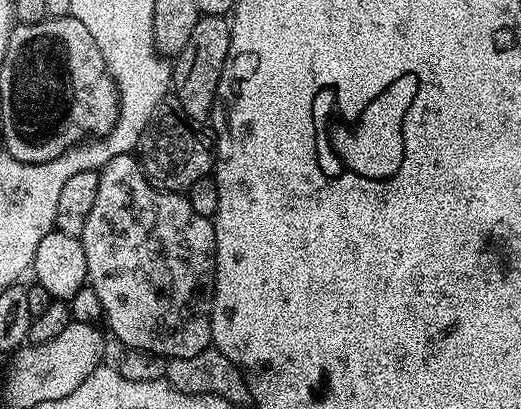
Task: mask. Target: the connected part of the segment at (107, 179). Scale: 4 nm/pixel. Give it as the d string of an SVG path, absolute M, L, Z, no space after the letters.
M137 155L117 156L112 158L98 172L100 186L96 190L96 203L88 214L88 222L84 222L84 230L81 234L81 242L84 246L84 258L86 259L86 279L88 287L96 290L96 298L100 298L100 306L104 317L105 327L110 327L109 335L119 340L123 349L135 348L141 352L151 352L154 356L169 358L192 358L192 354L200 354L211 347L212 326L210 325L210 311L214 301L214 271L216 270L216 234L214 222L211 217L196 214L192 210L189 199L185 195L176 192L163 192L161 188L154 187L146 173L142 171L141 163Z

